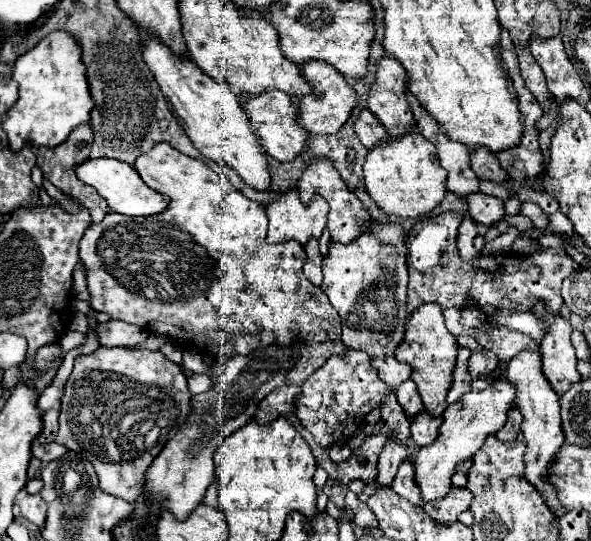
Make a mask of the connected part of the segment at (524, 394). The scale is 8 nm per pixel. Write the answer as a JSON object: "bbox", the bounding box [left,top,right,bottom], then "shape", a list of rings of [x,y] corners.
{"bbox":[505,349,565,517],"shape":[[[533,349],[519,351],[507,363],[505,379],[515,387],[515,395],[517,395],[515,401],[523,415],[521,431],[523,431],[525,443],[527,443],[527,479],[531,479],[531,483],[535,483],[535,487],[539,487],[547,507],[551,507],[551,511],[555,511],[555,515],[561,517],[565,513],[565,509],[559,503],[559,499],[555,499],[555,489],[547,487],[545,475],[547,475],[547,463],[551,463],[551,459],[555,459],[555,451],[559,451],[559,447],[565,443],[565,439],[563,439],[563,431],[561,431],[559,395],[555,391],[551,391],[547,377],[543,377],[541,351],[533,351]]]}

